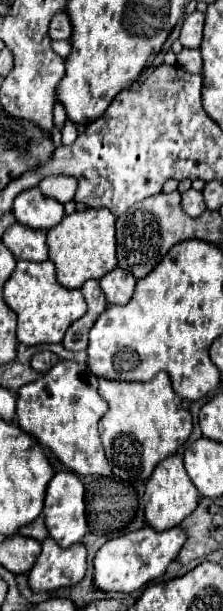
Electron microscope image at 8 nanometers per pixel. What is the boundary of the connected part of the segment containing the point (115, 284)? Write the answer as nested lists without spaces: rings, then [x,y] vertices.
[[[115,267],[111,273],[101,277],[99,283],[109,305],[127,305],[129,299],[133,297],[137,279],[131,273]]]

